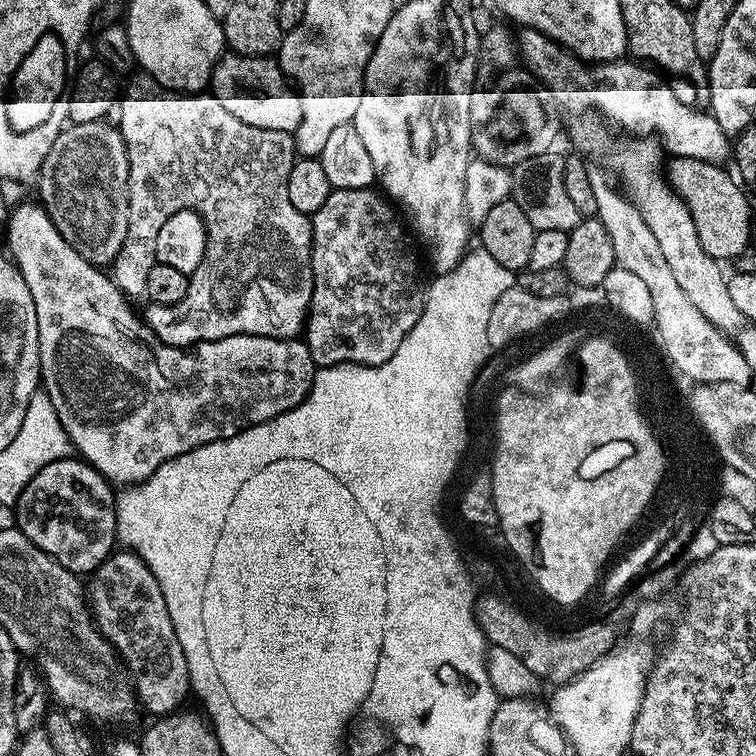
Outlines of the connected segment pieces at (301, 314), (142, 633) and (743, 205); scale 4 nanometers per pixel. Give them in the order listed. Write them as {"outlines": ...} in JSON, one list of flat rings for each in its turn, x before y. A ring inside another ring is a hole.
{"outlines":[[[155,90,156,92,132,92,120,104,120,120,118,127,122,138,126,142,128,161,130,162,130,178,128,180,144,180,144,188,152,188,152,200,164,208,164,212,181,212,189,208,198,213,204,220,208,231,208,245,206,254,198,266,198,270,191,273,196,280,196,288,188,288,185,298,196,300,196,304,188,304,188,312,200,312,200,308,224,308,224,312,236,312,236,308,252,308,252,312,260,312,260,316,248,316,248,320,232,320,232,316,224,316,224,320,192,320,188,324,188,336,184,340,193,340,196,344,196,336,217,336,230,338,231,336,269,336,286,340,297,335,296,332,305,327,306,317,310,311,312,299,312,274,310,271,310,249,314,243,314,229,311,219,305,213,294,210,294,202,290,202,290,190,288,179,294,163,294,140,289,133,262,130,254,126,246,126,246,122,238,122,234,114,226,110,226,106,220,104,220,99,215,94,177,94,171,90]],[[116,550,91,573,90,579,91,615,98,621,104,639,116,649,121,661,130,666,134,692,142,708,153,712,156,718,177,711,190,696,188,663,182,642,174,634,174,622,170,622,170,610,166,610,158,578,136,553]],[[673,155,666,164,667,184,690,210,690,218,694,218,694,226,698,230,698,242,702,242,702,250,706,250,706,254,710,254,710,258,717,262,732,262,745,255,749,251,748,243,752,240,749,193,741,187,731,171,728,173,725,170,725,167,717,164,678,155]]]}

